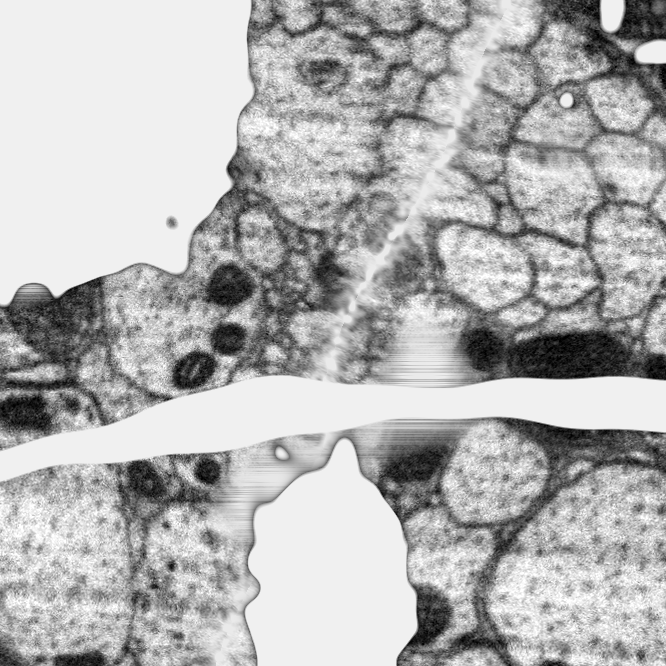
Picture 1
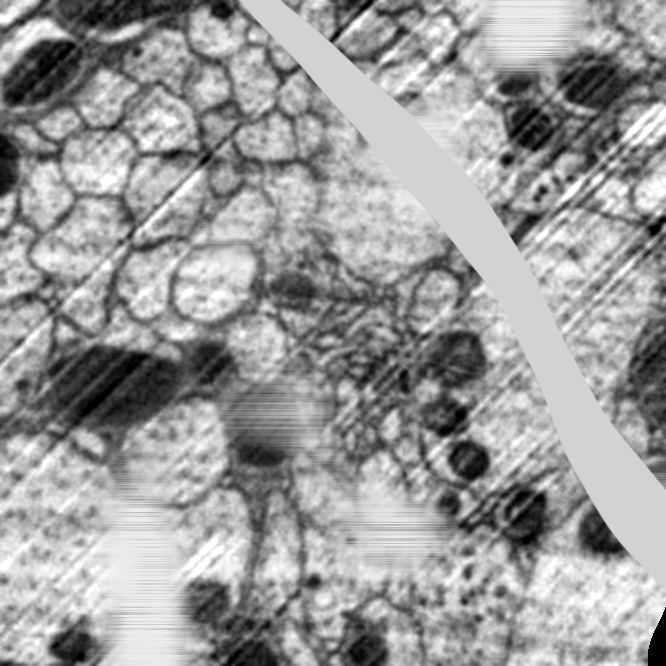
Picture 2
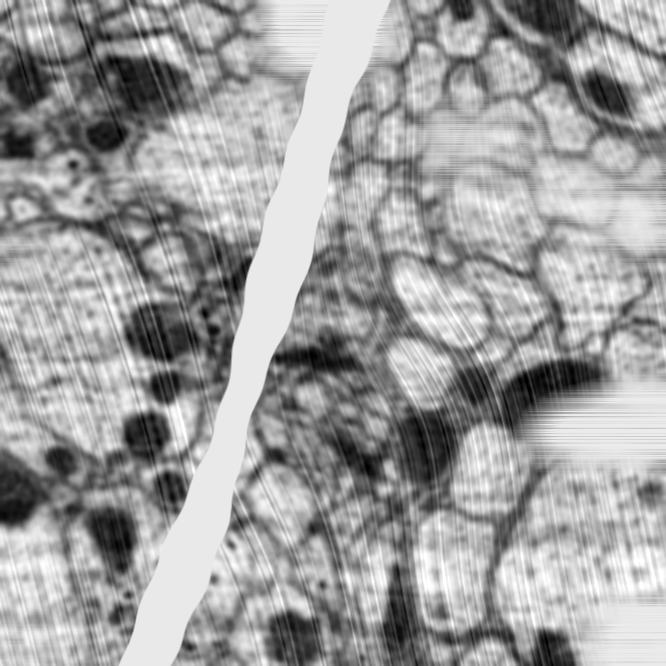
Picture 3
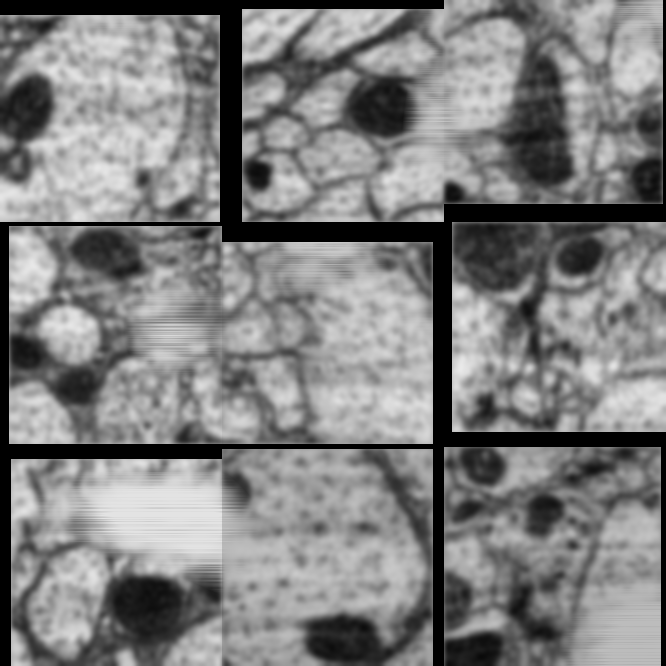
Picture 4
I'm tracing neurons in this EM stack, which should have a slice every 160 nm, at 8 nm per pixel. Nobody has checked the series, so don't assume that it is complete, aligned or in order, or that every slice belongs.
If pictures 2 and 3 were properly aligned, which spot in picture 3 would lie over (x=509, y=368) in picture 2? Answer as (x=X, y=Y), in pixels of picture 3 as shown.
(x=101, y=337)

